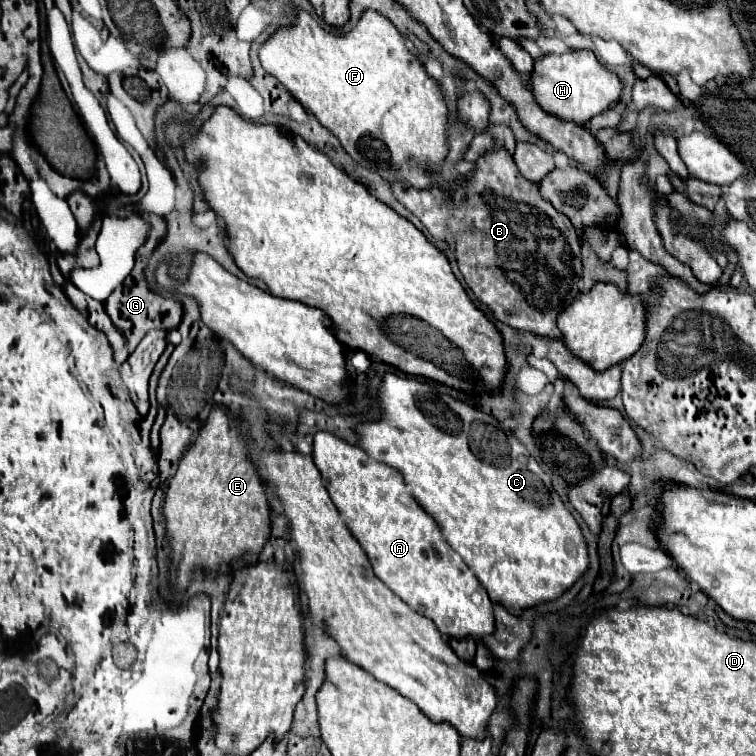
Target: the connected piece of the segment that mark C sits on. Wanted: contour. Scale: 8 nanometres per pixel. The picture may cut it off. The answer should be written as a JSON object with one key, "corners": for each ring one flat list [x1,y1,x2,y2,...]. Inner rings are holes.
{"corners":[[386,373,384,375,384,383,380,387,380,399,382,399,382,411,384,411,384,417,382,421,378,423,364,423,364,425,358,425,356,433,360,437,360,447,370,455,374,457,376,461,382,461,394,469,398,469,406,483,410,485,410,491,414,493,414,497,418,499,418,503,426,509,426,513,430,513,436,523,440,525,448,545,464,559,464,563,476,573,476,577,480,579,480,583,486,587,490,599,498,605,502,605,504,609,508,609,512,615,520,617,520,613,524,609,530,609,530,607,536,607,538,603,548,603,548,601,556,601,564,591,568,591,590,567,590,561,588,561,588,545,586,545,586,539,576,523,576,519,572,517,572,513,566,509,562,497,554,491,552,487,552,481,550,481,550,475,538,465,538,461,528,453,528,449,508,431,502,429,500,421,496,421,494,417,482,413,480,409,474,409,450,395,444,395,440,391,436,391,434,385,430,385,428,381,422,381,422,379,414,379,414,377,398,377,398,375,392,375,392,373]]}

